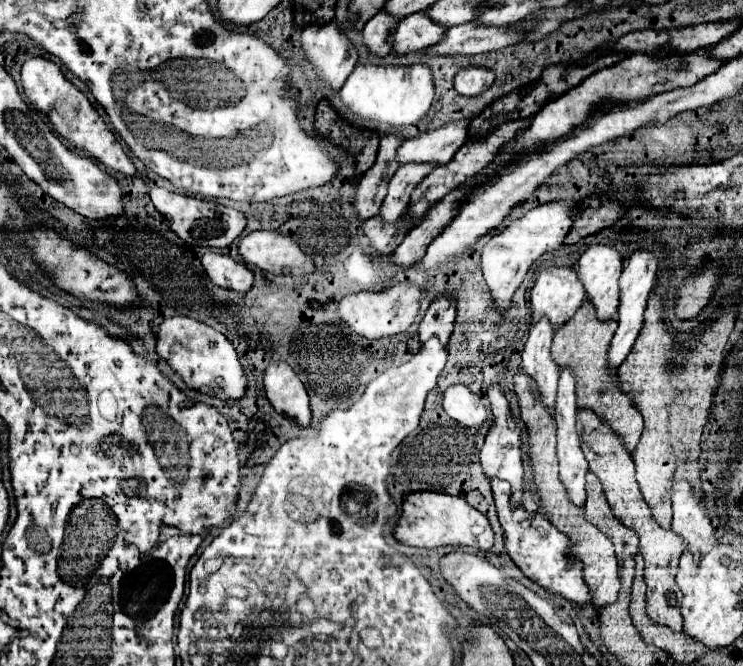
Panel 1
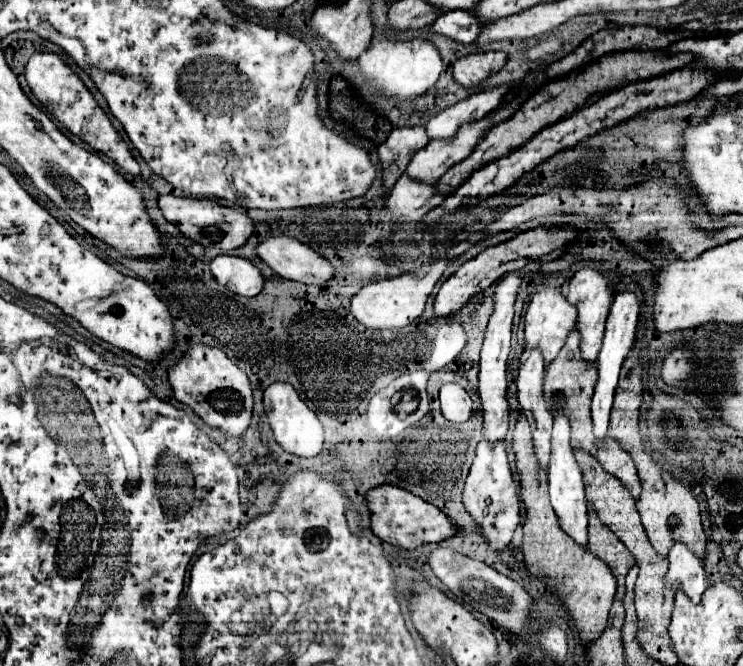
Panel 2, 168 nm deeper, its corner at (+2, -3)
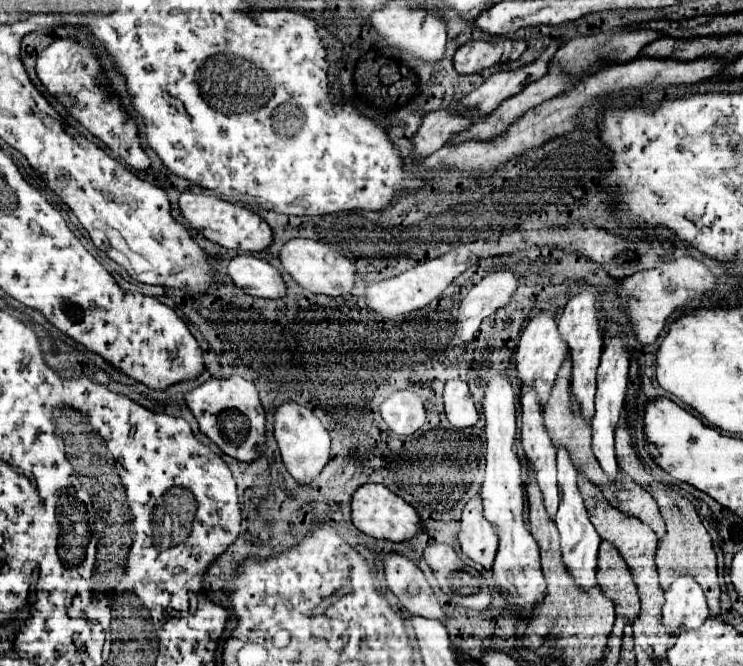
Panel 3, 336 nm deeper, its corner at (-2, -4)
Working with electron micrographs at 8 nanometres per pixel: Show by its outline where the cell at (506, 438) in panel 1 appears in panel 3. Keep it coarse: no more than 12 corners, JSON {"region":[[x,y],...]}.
{"region":[[479,493],[463,509],[459,541],[469,559],[493,565],[499,537]]}

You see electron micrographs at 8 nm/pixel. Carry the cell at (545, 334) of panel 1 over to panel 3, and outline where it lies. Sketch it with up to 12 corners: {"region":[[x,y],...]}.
{"region":[[521,387],[521,445],[555,517],[555,447],[537,391]]}

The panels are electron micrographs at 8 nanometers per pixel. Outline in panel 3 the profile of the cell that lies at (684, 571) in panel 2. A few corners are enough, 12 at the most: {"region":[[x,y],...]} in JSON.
{"region":[[679,573],[665,591],[663,623],[697,629],[707,599],[693,575]]}

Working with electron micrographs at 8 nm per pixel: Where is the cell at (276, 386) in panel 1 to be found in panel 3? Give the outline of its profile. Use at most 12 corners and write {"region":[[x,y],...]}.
{"region":[[275,409],[275,441],[287,471],[311,483],[331,439],[311,409]]}

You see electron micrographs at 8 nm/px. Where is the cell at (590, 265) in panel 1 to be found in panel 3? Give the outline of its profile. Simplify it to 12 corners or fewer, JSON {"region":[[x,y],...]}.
{"region":[[583,287],[559,331],[573,359],[571,389],[593,415],[603,349],[597,295]]}

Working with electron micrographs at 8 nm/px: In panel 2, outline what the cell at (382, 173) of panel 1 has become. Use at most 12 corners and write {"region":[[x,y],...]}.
{"region":[[425,126],[395,128],[379,146],[389,192],[413,154],[429,144]]}

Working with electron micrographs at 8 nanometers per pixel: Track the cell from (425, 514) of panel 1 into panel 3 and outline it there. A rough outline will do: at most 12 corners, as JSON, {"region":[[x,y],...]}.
{"region":[[385,485],[353,495],[355,527],[373,539],[413,539],[419,511]]}

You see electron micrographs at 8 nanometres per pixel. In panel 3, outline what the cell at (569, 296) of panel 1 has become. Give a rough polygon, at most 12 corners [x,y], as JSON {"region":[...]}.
{"region":[[537,313],[517,345],[519,379],[545,405],[569,349],[557,317]]}

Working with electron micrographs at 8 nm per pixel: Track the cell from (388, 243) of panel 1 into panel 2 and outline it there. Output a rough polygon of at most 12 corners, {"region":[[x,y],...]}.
{"region":[[403,174],[385,212],[407,216],[411,226],[447,194]]}

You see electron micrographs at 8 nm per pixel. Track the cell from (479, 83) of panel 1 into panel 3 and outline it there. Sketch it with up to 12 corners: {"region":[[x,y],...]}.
{"region":[[471,41],[457,49],[459,75],[515,61],[525,41]]}

